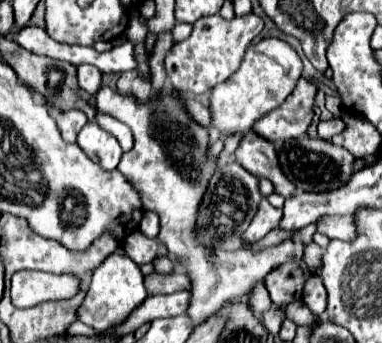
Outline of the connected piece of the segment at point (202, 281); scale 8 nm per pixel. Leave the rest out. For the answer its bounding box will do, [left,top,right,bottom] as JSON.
[95,85,317,325]

